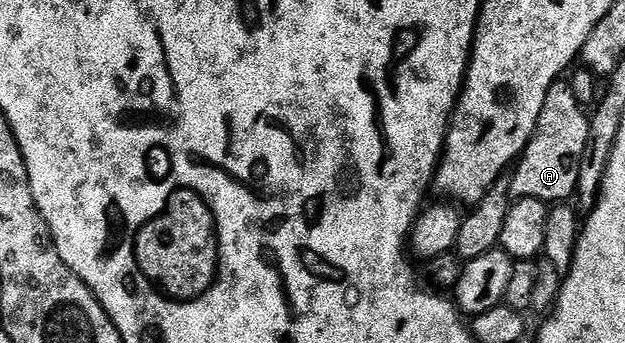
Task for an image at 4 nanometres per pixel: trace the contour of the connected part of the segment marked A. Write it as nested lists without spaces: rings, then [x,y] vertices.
[[[558,80],[543,99],[543,111],[539,111],[539,123],[533,138],[525,148],[508,178],[509,192],[514,198],[539,199],[546,203],[565,203],[577,192],[579,163],[583,159],[583,147],[587,147],[589,118],[586,106],[575,99],[568,80]]]

